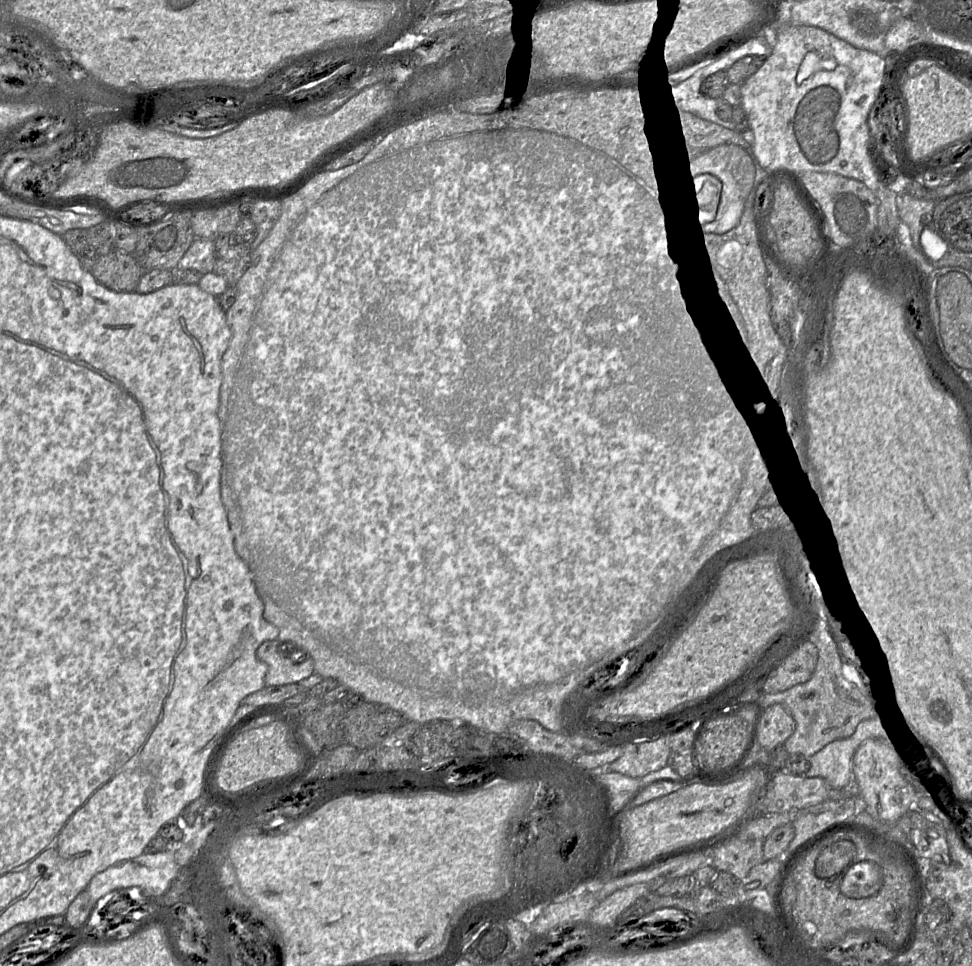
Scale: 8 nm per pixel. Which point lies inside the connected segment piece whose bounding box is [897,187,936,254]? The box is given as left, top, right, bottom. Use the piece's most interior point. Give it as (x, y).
(915, 213)

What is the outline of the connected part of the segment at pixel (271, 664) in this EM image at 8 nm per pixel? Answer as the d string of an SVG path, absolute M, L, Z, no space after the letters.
M289 641L263 642L257 649L257 658L267 665L265 686L298 683L314 673L312 658Z

